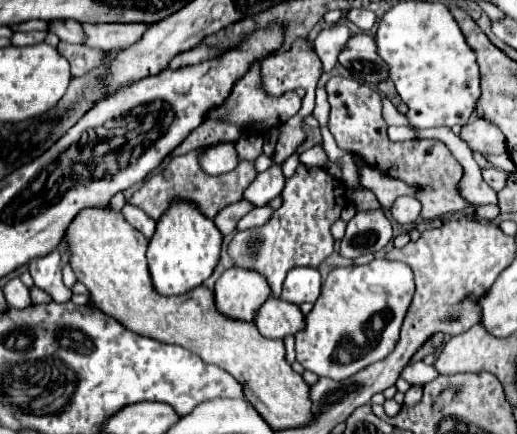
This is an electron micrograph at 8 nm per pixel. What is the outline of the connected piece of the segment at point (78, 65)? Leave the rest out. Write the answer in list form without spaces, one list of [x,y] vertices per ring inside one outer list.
[[[59,43],[57,51],[69,61],[71,75],[79,77],[81,71],[93,71],[103,63],[103,51],[89,49],[85,45],[71,45],[71,43]]]

